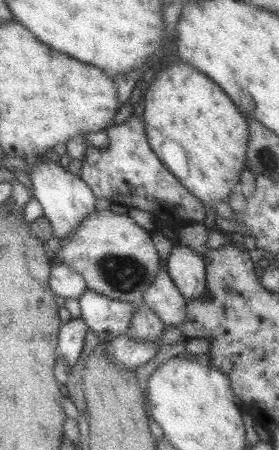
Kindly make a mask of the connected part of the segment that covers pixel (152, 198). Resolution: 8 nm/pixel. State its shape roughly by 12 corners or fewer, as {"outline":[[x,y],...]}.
{"outline":[[140,118],[107,127],[77,176],[98,200],[203,224],[201,201],[159,161]]}

